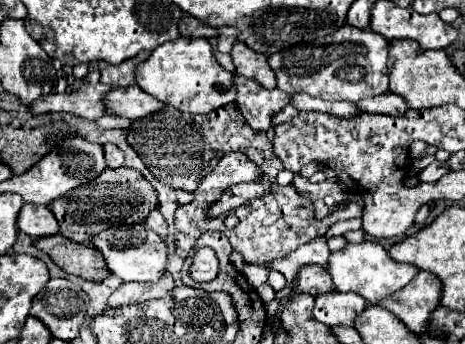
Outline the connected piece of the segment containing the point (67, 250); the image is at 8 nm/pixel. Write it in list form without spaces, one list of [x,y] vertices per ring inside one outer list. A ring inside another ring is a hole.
[[[48,235],[34,241],[34,247],[50,255],[50,259],[64,271],[86,281],[100,281],[108,275],[106,263],[92,245],[74,243],[62,235]]]

